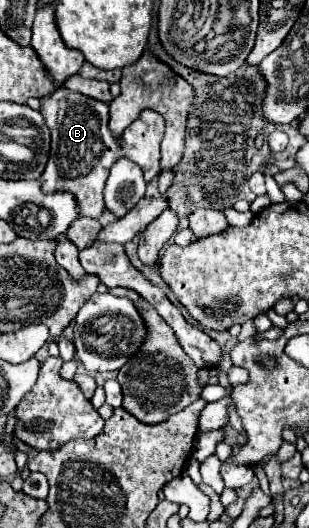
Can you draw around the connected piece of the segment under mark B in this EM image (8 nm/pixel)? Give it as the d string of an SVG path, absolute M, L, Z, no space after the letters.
M59 87L49 99L41 99L41 115L51 131L51 155L45 173L39 179L41 187L45 187L45 191L69 191L77 195L77 203L81 203L81 217L97 219L105 211L101 191L105 187L105 179L109 177L111 165L119 157L137 161L147 181L159 175L159 145L163 139L165 121L155 111L143 111L139 119L133 121L119 139L115 139L107 127L107 103L97 103Z

